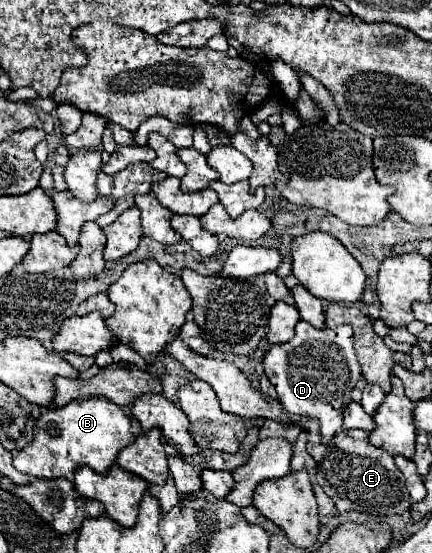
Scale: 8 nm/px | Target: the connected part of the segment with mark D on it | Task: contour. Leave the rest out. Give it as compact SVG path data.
M308 322L296 324L296 336L284 344L274 344L266 350L264 372L278 392L282 406L300 416L320 420L322 442L328 442L342 430L344 408L350 404L350 392L360 380L360 364L352 348L352 328L348 324L336 328L314 328Z

